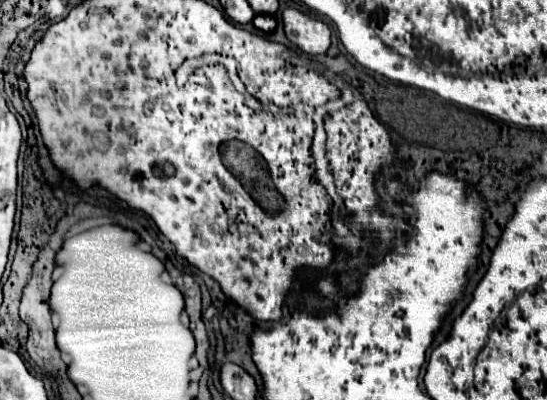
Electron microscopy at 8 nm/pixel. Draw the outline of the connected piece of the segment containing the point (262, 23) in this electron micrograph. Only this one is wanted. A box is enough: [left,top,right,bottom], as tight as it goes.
[252,16,277,32]

